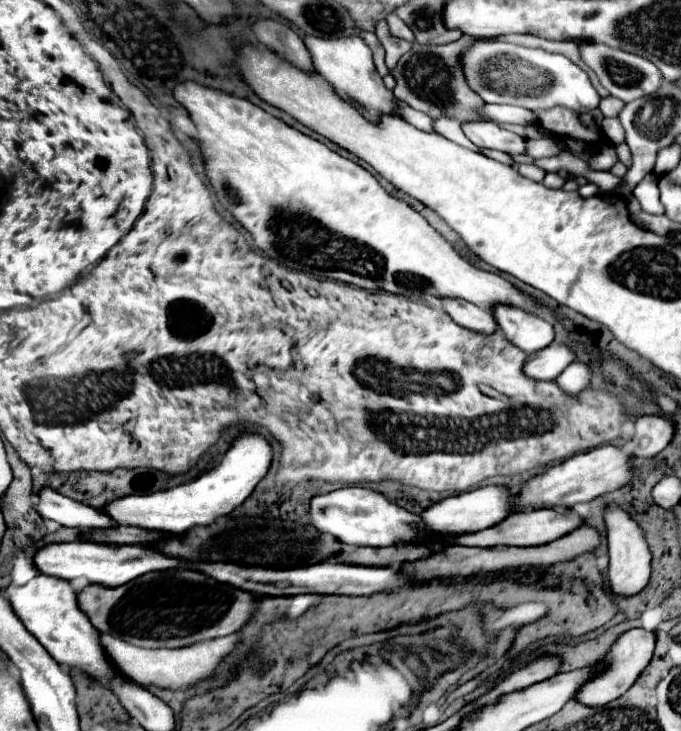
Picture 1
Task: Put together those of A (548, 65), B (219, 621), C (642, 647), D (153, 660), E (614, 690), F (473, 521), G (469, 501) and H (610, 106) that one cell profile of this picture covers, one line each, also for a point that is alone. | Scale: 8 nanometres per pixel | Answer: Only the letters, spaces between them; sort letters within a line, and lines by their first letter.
A
B
C E
D
F G
H

